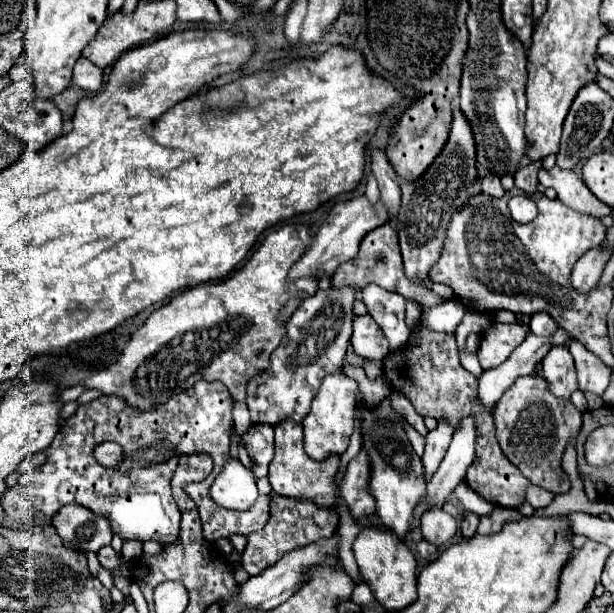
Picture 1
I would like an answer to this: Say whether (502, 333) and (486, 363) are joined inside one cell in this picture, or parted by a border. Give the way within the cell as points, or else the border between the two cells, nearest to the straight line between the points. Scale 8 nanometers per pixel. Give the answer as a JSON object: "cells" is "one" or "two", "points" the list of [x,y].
{"cells":"one","points":[[490,357]]}

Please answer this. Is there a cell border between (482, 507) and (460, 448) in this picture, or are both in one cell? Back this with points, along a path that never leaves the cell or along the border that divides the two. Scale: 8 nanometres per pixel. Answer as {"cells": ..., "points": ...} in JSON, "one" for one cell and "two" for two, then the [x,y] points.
{"cells":"two","points":[[452,495],[452,493],[455,491],[455,488],[465,481]]}

